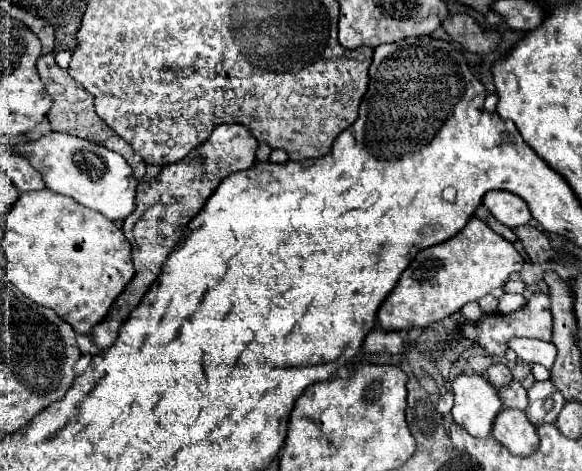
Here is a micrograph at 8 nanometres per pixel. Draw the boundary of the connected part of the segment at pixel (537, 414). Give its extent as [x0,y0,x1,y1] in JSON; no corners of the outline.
[525,381,565,427]

